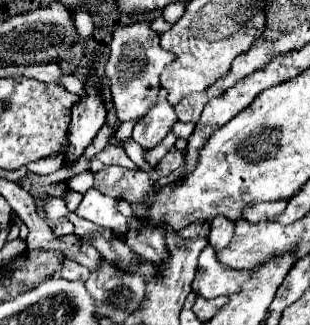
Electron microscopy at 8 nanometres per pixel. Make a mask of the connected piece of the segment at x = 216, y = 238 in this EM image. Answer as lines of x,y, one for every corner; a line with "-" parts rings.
217,219
211,223
209,241
211,241
211,245
217,247
217,251
227,247
231,237
233,237
233,223
227,223
227,219

